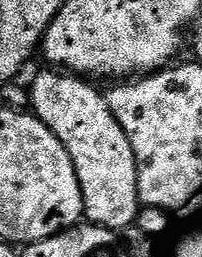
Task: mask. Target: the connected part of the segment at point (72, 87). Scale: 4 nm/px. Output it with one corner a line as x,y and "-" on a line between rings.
59,69
39,71
35,80
29,83
29,107
41,122
65,145
69,157
75,166
77,181
83,194
83,214
88,224
96,227
107,227
119,233
132,226
141,212
139,190
137,189
137,165
133,157
133,145
129,145
129,137
125,137
125,129
113,117
106,98
95,87
90,87
86,78
74,73
64,73

